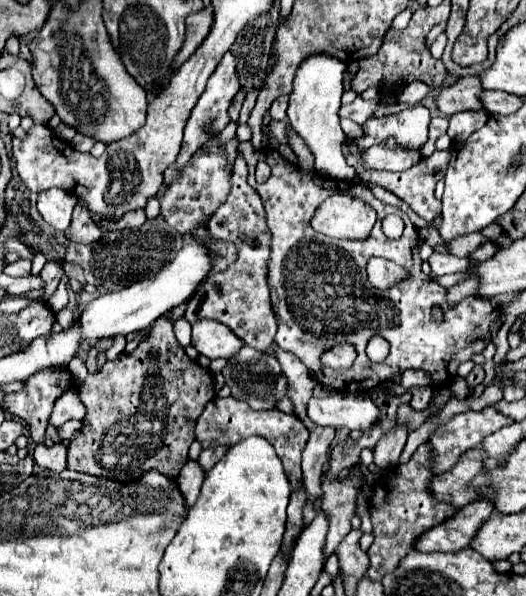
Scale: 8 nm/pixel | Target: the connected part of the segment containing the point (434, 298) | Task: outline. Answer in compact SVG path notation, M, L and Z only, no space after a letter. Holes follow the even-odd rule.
M241 143L239 151L249 165L249 185L259 191L259 197L265 207L269 231L271 231L271 259L267 285L271 291L271 307L277 317L277 335L275 343L297 355L315 379L333 389L351 393L351 383L357 383L361 391L369 391L379 383L393 379L405 369L425 371L437 387L445 387L457 375L457 367L463 361L471 359L471 353L481 353L489 341L489 323L493 317L499 317L497 307L487 307L487 301L479 297L467 297L457 307L449 309L445 305L445 289L427 275L421 273L419 259L419 237L417 229L409 217L391 205L381 203L375 195L357 183L339 185L335 179L323 179L317 171L303 171L297 165L283 159L277 151L255 151L251 143ZM265 161L271 167L271 177L267 183L259 185L255 181L255 165ZM333 191L345 191L367 201L377 211L377 225L365 241L337 241L325 235L319 235L309 225L315 209L323 199ZM395 213L405 221L405 231L399 239L389 239L381 231L381 221L385 215ZM369 257L383 257L395 261L407 269L409 277L391 289L379 291L367 281L365 263ZM433 307L441 307L443 321L433 321ZM347 311L351 317L347 317ZM379 335L389 341L391 351L383 363L371 363L365 355L367 341ZM335 343L355 345L357 359L353 367L347 369L329 369L321 365L321 353L335 347Z

